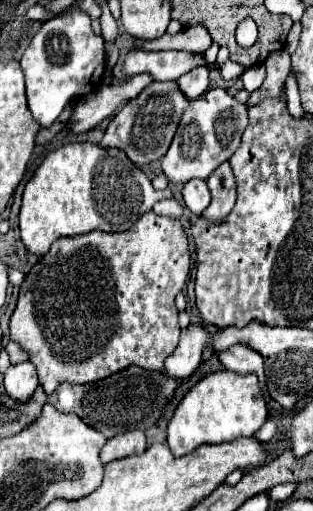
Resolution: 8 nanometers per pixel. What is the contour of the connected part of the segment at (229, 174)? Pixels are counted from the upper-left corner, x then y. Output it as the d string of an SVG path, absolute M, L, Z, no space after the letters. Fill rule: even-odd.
M224 161L208 177L206 183L212 193L212 203L202 213L202 217L208 221L222 221L222 219L226 219L226 215L232 211L232 207L236 203L236 179L234 179L234 171L232 171L230 163Z

